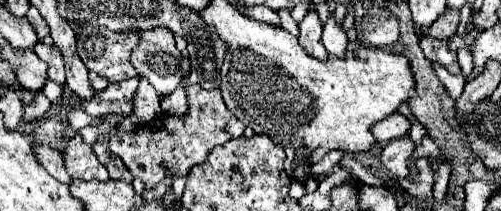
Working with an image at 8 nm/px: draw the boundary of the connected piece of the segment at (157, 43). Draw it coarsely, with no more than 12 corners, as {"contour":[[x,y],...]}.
{"contour":[[168,28],[142,32],[132,64],[160,96],[172,94],[182,52]]}

